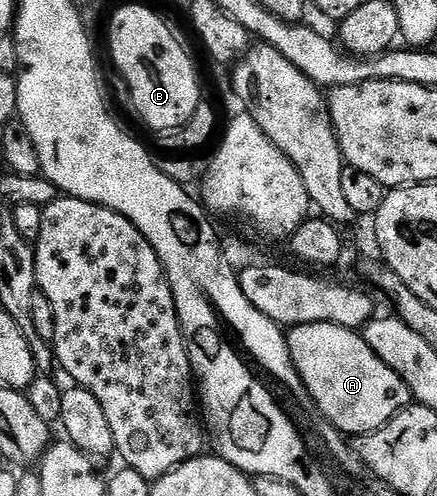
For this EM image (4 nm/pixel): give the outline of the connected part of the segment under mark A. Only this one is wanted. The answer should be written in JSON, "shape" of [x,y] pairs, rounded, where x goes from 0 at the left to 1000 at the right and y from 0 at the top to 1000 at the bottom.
{"shape":[[[760,651],[675,655],[654,671],[668,732],[719,808],[785,877],[849,873],[888,853],[943,802],[924,764],[842,700],[826,669]]]}

